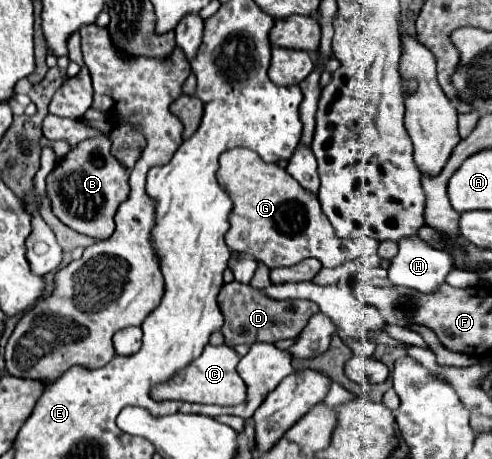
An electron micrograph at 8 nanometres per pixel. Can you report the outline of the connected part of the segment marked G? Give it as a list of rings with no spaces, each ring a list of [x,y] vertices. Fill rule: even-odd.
[[[248,148],[226,150],[220,156],[216,178],[234,204],[230,212],[230,230],[226,232],[226,244],[232,252],[250,254],[268,268],[294,266],[306,258],[320,260],[324,268],[336,268],[348,260],[376,254],[376,240],[338,238],[332,224],[326,220],[318,198],[302,190],[284,168],[264,162]]]

